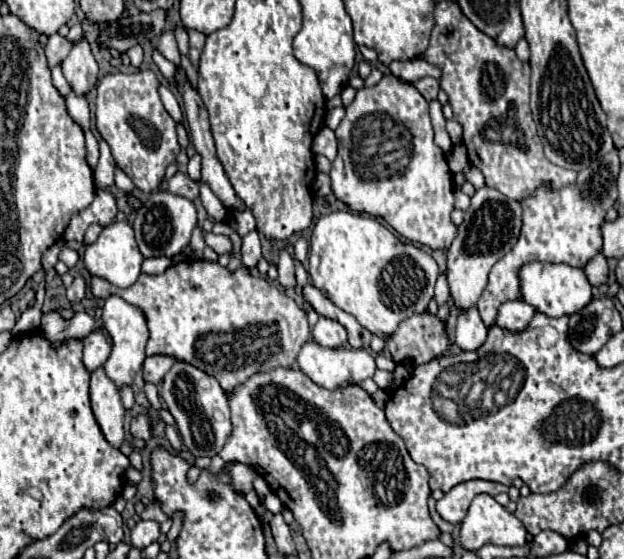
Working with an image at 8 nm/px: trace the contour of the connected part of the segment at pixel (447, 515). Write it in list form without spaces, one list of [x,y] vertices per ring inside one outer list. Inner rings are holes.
[[[471,479],[471,481],[459,483],[437,501],[437,513],[447,523],[459,525],[465,519],[469,501],[473,501],[473,497],[477,493],[489,493],[495,497],[497,493],[507,493],[507,489],[509,487],[505,487],[501,483],[493,483],[493,481],[485,481],[485,479]]]

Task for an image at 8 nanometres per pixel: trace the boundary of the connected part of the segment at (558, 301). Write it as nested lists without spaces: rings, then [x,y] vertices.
[[[529,263],[519,271],[521,277],[521,299],[533,305],[537,311],[549,317],[563,317],[579,313],[591,299],[591,283],[583,269],[571,265],[549,265],[549,263]]]

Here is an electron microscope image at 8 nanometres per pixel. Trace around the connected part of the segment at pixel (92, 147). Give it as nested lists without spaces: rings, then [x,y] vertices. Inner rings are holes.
[[[85,129],[85,143],[87,143],[87,163],[91,169],[95,169],[99,159],[99,145],[89,129]]]

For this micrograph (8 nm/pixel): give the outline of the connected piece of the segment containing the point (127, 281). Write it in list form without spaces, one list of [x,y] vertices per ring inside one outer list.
[[[113,221],[111,225],[103,227],[99,239],[95,243],[91,243],[91,245],[85,247],[83,263],[85,263],[85,269],[91,275],[103,277],[103,279],[107,279],[109,283],[113,283],[117,287],[129,287],[129,285],[133,285],[133,281],[137,281],[137,277],[141,273],[143,257],[141,257],[141,253],[137,249],[131,225],[127,221]]]

